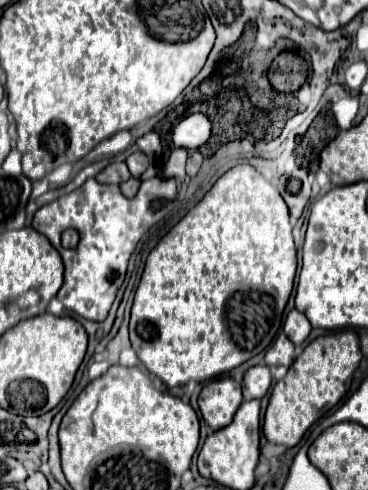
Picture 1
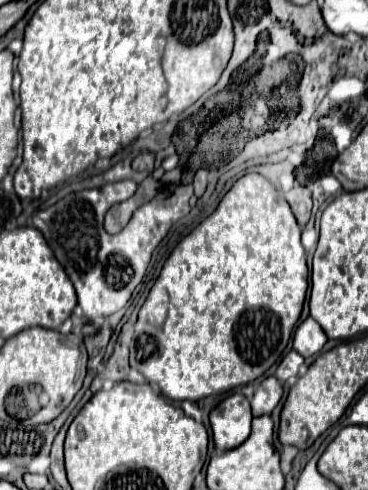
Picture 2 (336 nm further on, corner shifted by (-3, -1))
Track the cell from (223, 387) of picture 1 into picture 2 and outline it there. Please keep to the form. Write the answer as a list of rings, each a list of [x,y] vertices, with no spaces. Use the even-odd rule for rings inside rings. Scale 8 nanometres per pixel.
[[[235,392],[219,402],[209,414],[215,446],[219,450],[231,450],[243,444],[251,434],[251,418],[249,400],[241,392]]]

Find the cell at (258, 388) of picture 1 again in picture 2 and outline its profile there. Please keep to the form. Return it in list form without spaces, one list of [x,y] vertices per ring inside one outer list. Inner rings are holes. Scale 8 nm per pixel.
[[[275,376],[265,378],[265,380],[257,386],[257,390],[255,390],[253,398],[251,398],[253,416],[271,414],[271,410],[279,404],[281,396],[283,396],[283,388],[281,388],[279,380],[277,380]]]

